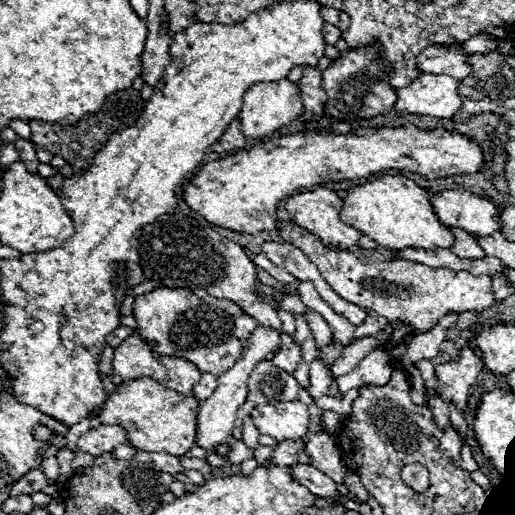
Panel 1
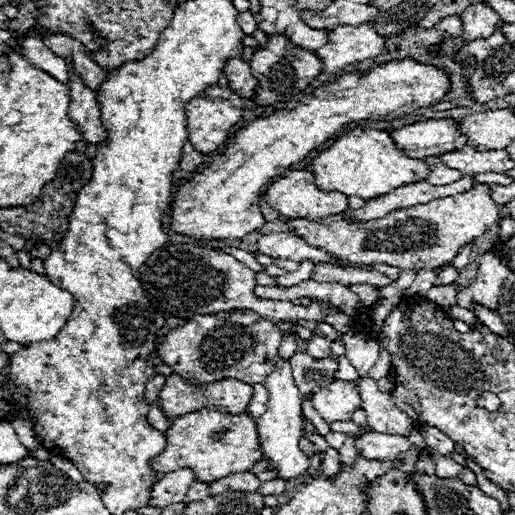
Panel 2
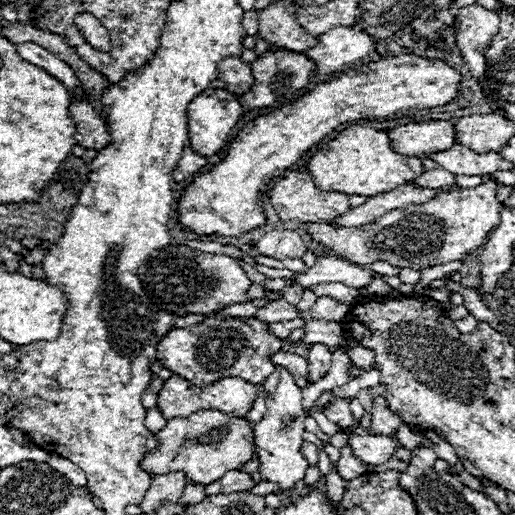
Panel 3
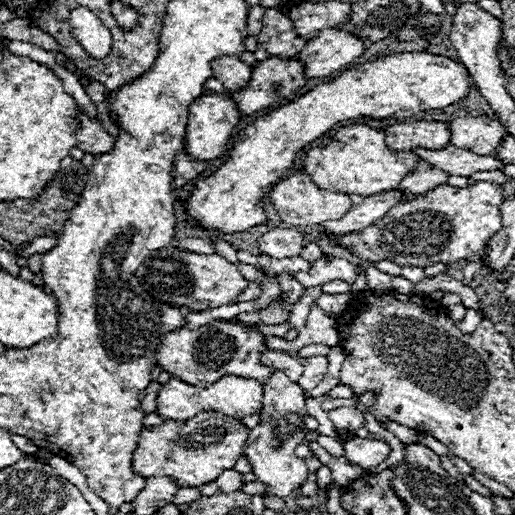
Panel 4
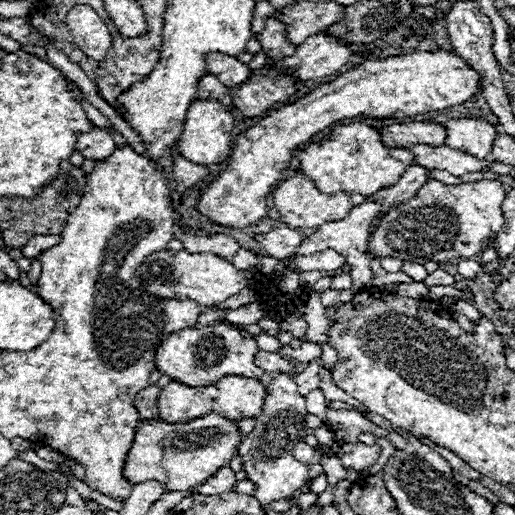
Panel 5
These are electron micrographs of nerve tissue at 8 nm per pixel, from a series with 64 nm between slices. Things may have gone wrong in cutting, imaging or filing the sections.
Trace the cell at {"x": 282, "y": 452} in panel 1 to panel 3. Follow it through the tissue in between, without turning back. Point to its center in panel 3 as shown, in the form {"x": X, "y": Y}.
{"x": 348, "y": 468}

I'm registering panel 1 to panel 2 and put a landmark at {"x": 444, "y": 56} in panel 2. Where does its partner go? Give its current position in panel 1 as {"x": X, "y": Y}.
{"x": 505, "y": 140}

